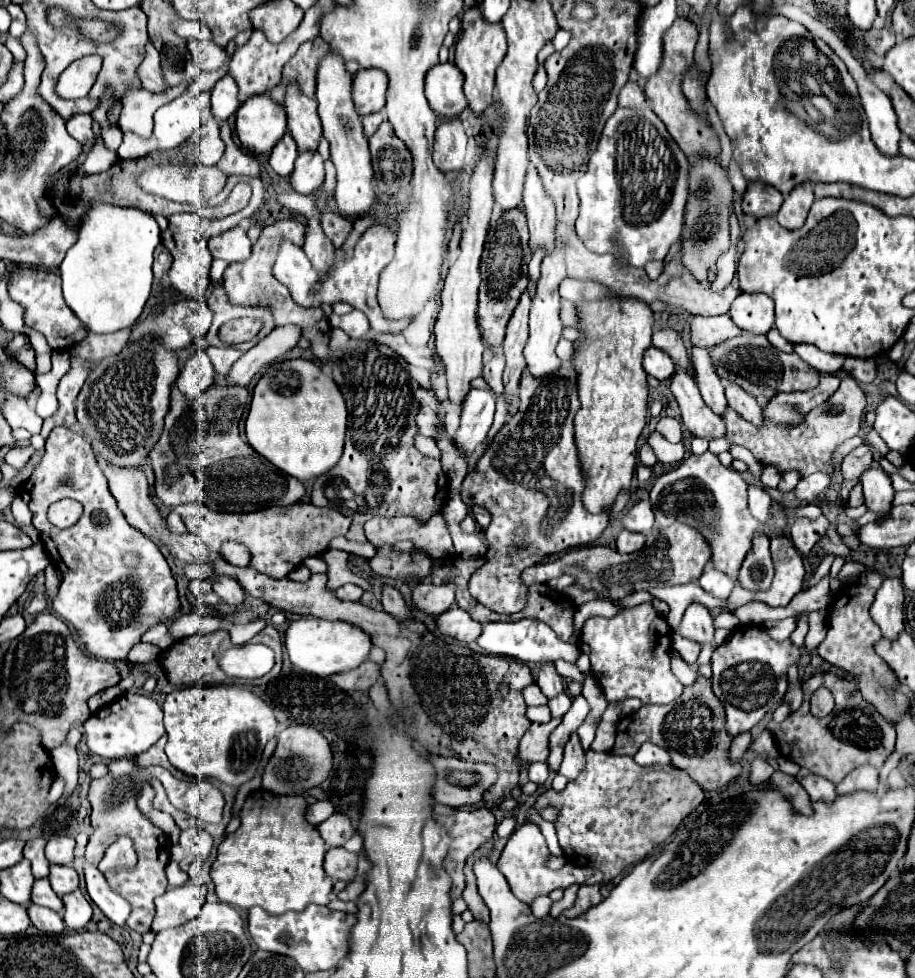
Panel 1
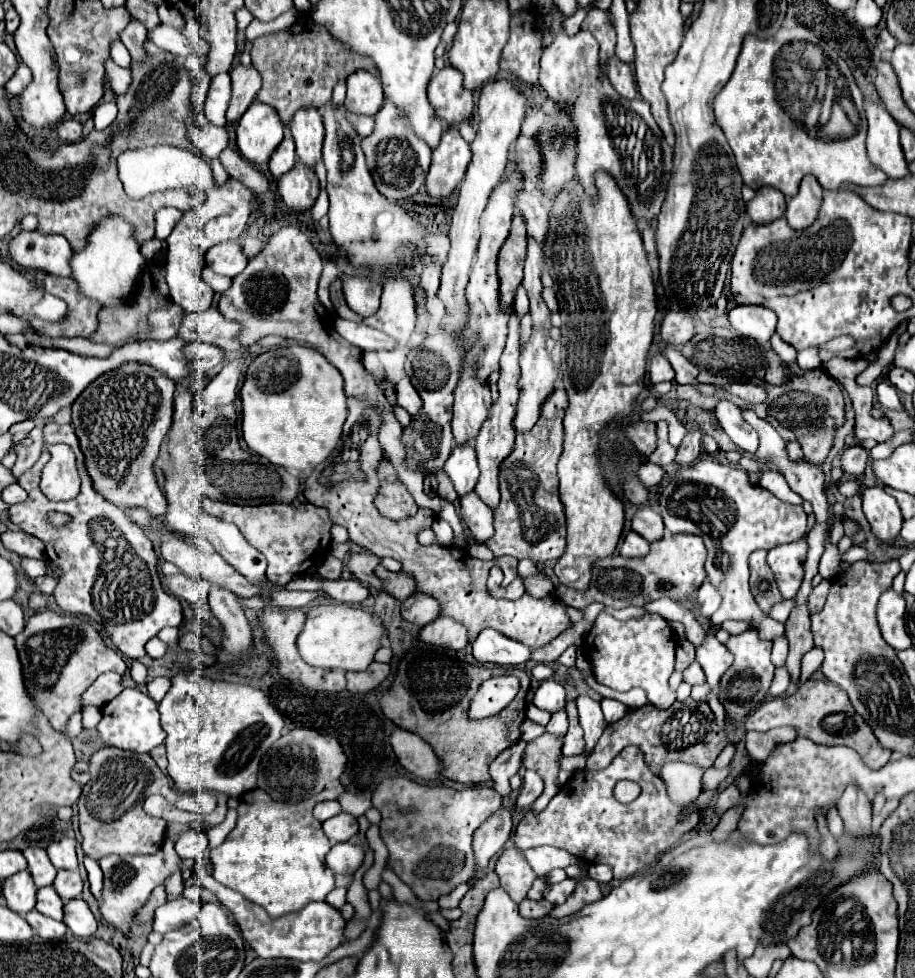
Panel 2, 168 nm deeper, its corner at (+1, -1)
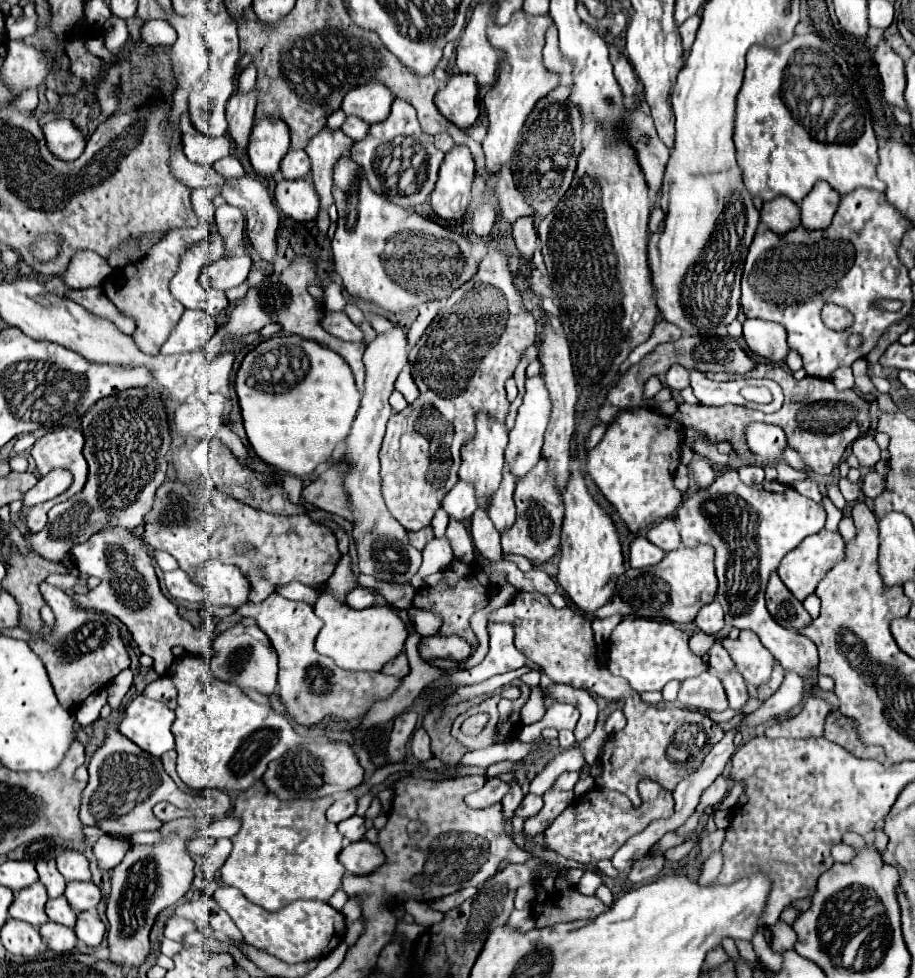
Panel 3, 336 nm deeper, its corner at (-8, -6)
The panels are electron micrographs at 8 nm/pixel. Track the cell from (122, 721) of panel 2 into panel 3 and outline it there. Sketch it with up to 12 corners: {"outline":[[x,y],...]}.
{"outline":[[138,695],[118,731],[160,757],[174,749],[174,711]]}

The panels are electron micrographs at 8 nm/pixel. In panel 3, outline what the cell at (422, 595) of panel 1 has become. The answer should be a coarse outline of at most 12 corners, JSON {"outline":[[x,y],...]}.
{"outline":[[412,607],[416,633],[422,637],[440,631],[442,617],[434,611]]}

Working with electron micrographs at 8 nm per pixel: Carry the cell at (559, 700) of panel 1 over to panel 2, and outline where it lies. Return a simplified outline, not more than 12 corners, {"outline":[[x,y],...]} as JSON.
{"outline":[[553,714],[545,730],[563,738],[567,732],[567,714]]}

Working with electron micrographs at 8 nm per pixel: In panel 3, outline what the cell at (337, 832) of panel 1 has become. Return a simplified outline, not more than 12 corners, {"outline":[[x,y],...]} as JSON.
{"outline":[[352,815],[338,823],[346,841],[360,841],[364,819]]}

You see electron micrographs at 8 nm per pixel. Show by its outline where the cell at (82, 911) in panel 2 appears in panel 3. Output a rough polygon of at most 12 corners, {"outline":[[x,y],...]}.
{"outline":[[96,911],[78,913],[74,931],[86,945],[98,947],[106,927]]}

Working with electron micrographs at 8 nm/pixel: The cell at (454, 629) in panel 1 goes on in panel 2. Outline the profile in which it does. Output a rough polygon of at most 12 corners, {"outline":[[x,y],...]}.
{"outline":[[439,616],[419,630],[419,640],[449,650],[467,646],[467,630]]}

